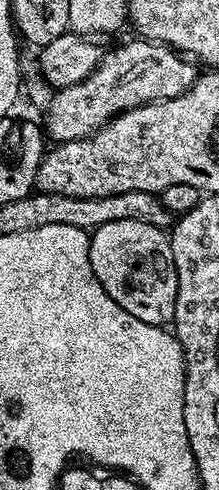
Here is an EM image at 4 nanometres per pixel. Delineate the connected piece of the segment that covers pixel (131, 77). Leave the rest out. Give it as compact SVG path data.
M148 40L136 41L125 42L114 50L106 49L102 53L101 63L95 72L91 72L91 76L79 80L79 84L71 84L71 88L54 93L51 104L44 111L43 121L44 133L54 143L90 138L117 114L164 98L174 98L193 86L199 70L186 55L174 50L172 46Z

